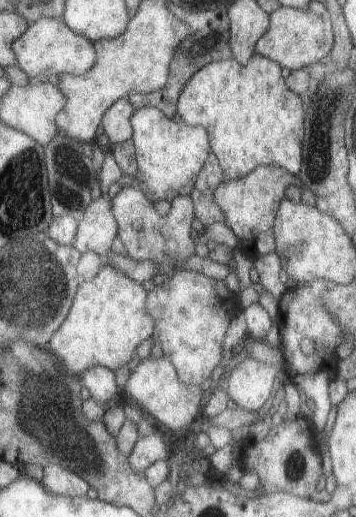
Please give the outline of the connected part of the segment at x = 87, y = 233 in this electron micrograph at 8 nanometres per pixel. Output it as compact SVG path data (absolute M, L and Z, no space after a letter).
M105 194L89 206L77 236L79 238L73 242L73 246L81 250L83 256L89 252L99 252L103 256L113 254L111 250L117 236L121 236L121 228L115 216L115 204Z

